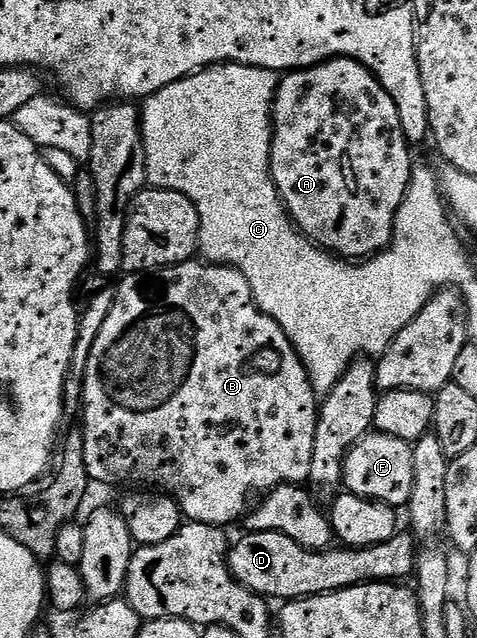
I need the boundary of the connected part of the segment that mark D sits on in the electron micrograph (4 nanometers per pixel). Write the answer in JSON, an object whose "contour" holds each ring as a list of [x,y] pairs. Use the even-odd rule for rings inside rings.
{"contour":[[[250,532],[243,540],[233,541],[228,552],[230,573],[248,590],[258,596],[265,596],[271,601],[289,602],[302,600],[306,596],[323,596],[329,592],[339,592],[357,584],[371,582],[402,582],[405,576],[416,568],[416,540],[413,535],[396,534],[388,538],[388,542],[368,546],[367,548],[348,548],[345,546],[331,546],[323,551],[314,552],[305,548],[279,532]]]}

